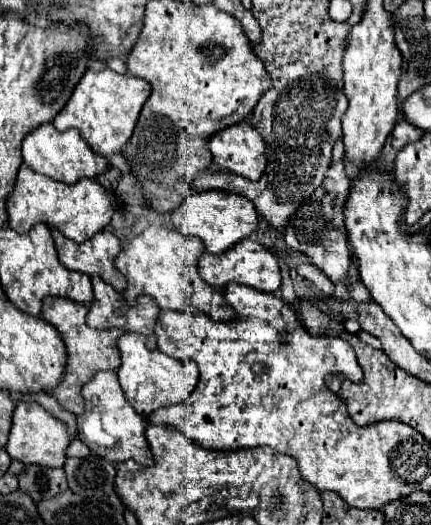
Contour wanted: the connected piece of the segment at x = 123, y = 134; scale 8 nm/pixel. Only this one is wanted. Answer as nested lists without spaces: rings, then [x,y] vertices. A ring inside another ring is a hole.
[[[108,68],[100,72],[88,70],[78,82],[78,86],[74,88],[70,102],[62,108],[62,112],[54,118],[52,124],[60,132],[68,128],[80,130],[82,138],[90,144],[90,148],[96,154],[102,154],[108,158],[110,154],[120,152],[130,140],[138,114],[144,102],[148,100],[148,96],[150,96],[150,84],[142,78],[136,78],[130,74],[116,74]]]

